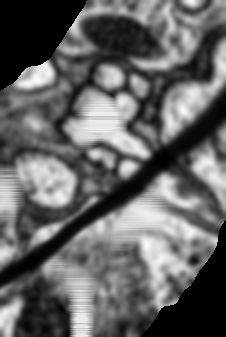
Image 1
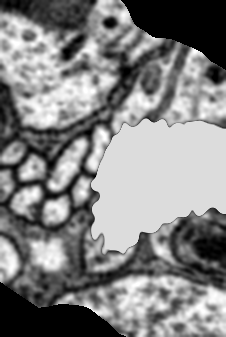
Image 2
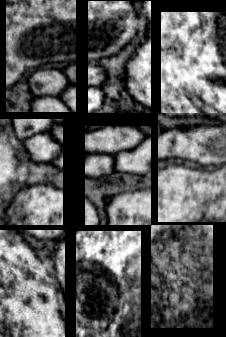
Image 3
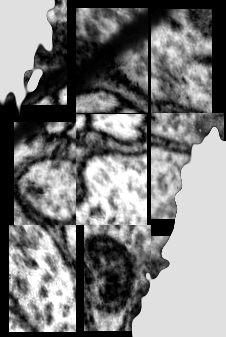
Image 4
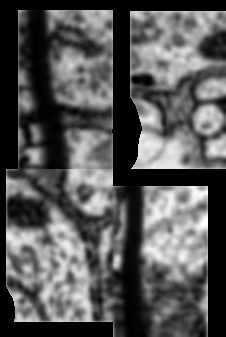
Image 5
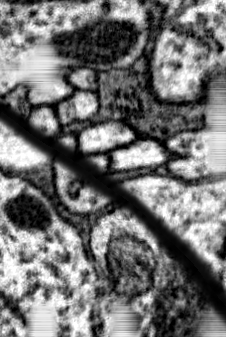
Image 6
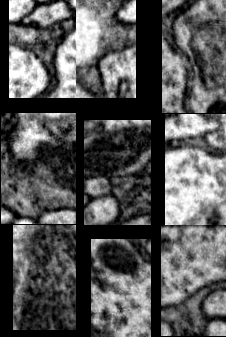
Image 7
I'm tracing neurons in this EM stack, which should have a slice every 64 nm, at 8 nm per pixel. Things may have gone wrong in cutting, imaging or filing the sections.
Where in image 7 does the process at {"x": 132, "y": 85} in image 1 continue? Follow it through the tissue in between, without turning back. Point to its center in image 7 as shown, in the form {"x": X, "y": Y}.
{"x": 96, "y": 186}

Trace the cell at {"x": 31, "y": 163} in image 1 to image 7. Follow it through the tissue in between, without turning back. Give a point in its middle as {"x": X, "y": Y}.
{"x": 20, "y": 71}

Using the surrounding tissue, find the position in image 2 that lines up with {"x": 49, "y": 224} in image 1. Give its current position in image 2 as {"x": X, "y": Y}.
{"x": 153, "y": 245}

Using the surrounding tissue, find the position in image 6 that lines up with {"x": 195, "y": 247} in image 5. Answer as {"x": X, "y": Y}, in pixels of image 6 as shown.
{"x": 214, "y": 249}

